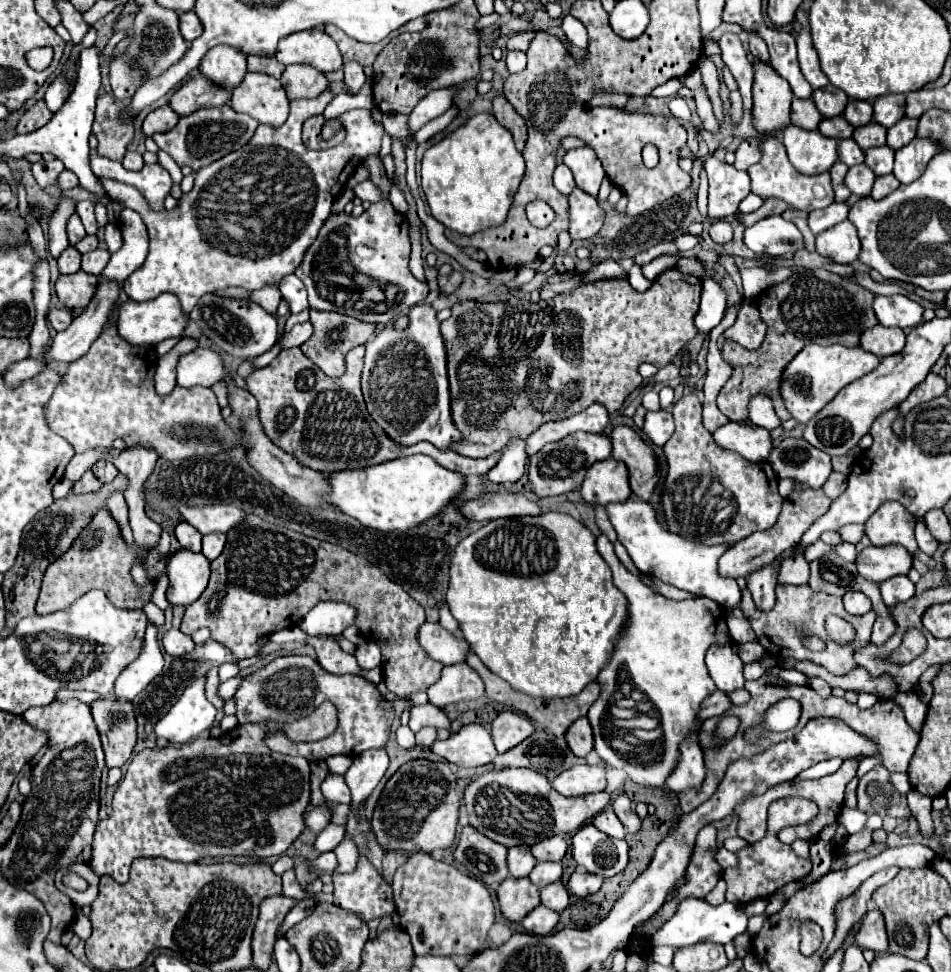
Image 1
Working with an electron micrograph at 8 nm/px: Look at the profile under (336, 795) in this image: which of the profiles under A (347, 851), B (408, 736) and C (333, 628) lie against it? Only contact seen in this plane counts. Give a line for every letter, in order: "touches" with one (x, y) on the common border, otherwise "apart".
A: apart
B: apart
C: apart

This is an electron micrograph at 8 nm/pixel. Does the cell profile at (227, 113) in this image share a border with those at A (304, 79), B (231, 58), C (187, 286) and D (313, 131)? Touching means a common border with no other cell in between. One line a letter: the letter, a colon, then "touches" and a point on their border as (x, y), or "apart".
A: apart
B: apart
C: touches (231, 152)
D: apart

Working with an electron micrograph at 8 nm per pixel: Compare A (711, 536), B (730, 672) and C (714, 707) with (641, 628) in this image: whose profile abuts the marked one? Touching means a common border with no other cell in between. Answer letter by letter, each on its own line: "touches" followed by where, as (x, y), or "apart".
A: apart
B: touches (707, 666)
C: touches (700, 705)

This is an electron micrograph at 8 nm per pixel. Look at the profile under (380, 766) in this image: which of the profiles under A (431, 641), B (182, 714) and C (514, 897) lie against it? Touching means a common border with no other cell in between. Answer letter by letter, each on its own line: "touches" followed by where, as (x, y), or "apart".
A: apart
B: apart
C: apart

